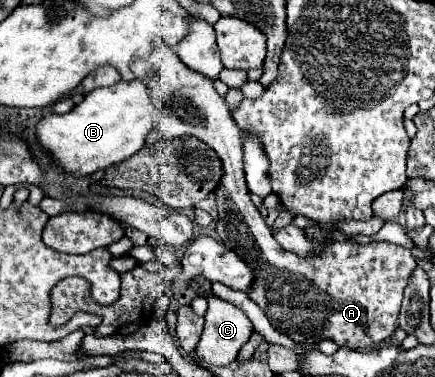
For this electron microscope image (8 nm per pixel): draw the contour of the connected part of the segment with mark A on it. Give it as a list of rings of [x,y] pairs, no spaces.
[[[158,40],[148,60],[134,60],[134,64],[130,64],[130,70],[134,72],[136,80],[142,80],[146,86],[150,86],[150,94],[154,96],[154,100],[160,100],[156,124],[164,140],[172,140],[182,134],[192,134],[200,138],[204,144],[208,144],[210,148],[214,148],[214,152],[220,156],[224,174],[222,174],[222,180],[218,182],[218,190],[214,190],[216,206],[220,214],[216,222],[216,234],[228,248],[240,254],[252,268],[256,278],[254,278],[254,288],[250,292],[250,298],[264,310],[270,324],[278,332],[290,336],[294,342],[302,346],[314,346],[322,340],[334,340],[338,346],[366,350],[384,342],[398,328],[402,290],[410,278],[410,272],[416,268],[416,260],[412,258],[410,250],[390,242],[374,242],[374,240],[368,244],[332,242],[326,246],[326,252],[322,252],[322,256],[312,256],[312,260],[304,260],[300,256],[294,256],[294,252],[286,252],[284,248],[278,248],[278,242],[274,240],[262,214],[250,200],[250,192],[244,178],[244,134],[238,130],[236,122],[232,120],[230,108],[224,96],[216,92],[214,82],[186,68],[182,60],[178,60],[176,52],[172,48],[166,48],[162,40]]]

